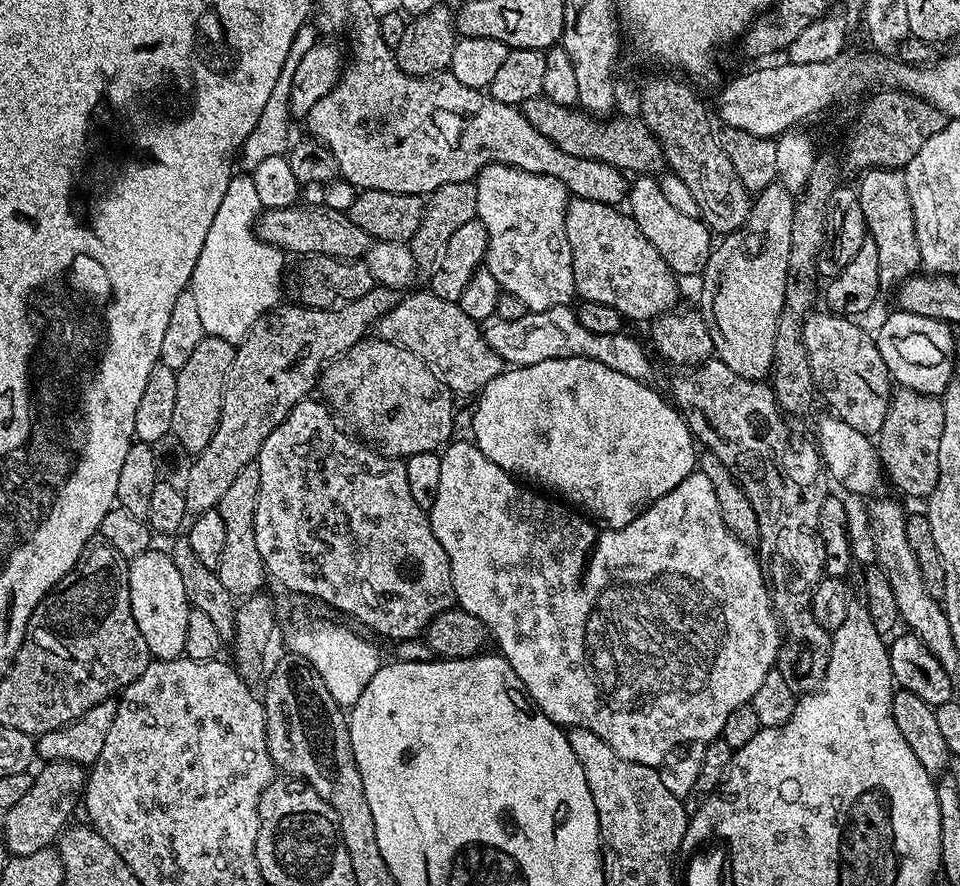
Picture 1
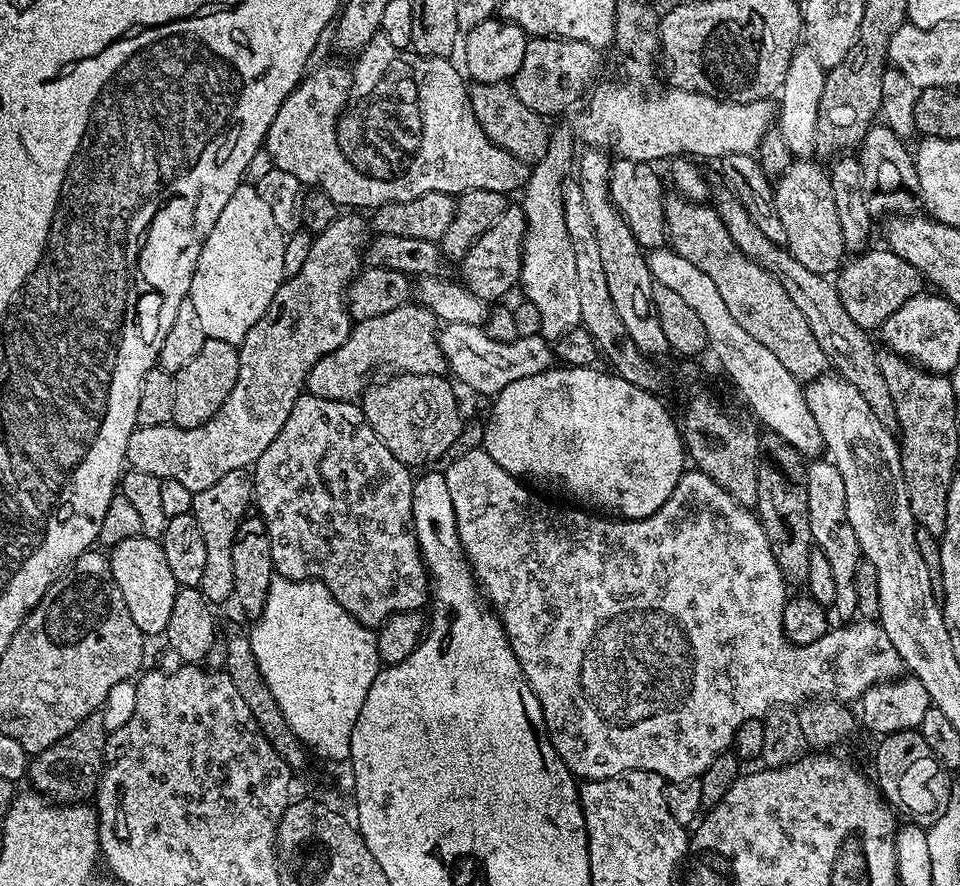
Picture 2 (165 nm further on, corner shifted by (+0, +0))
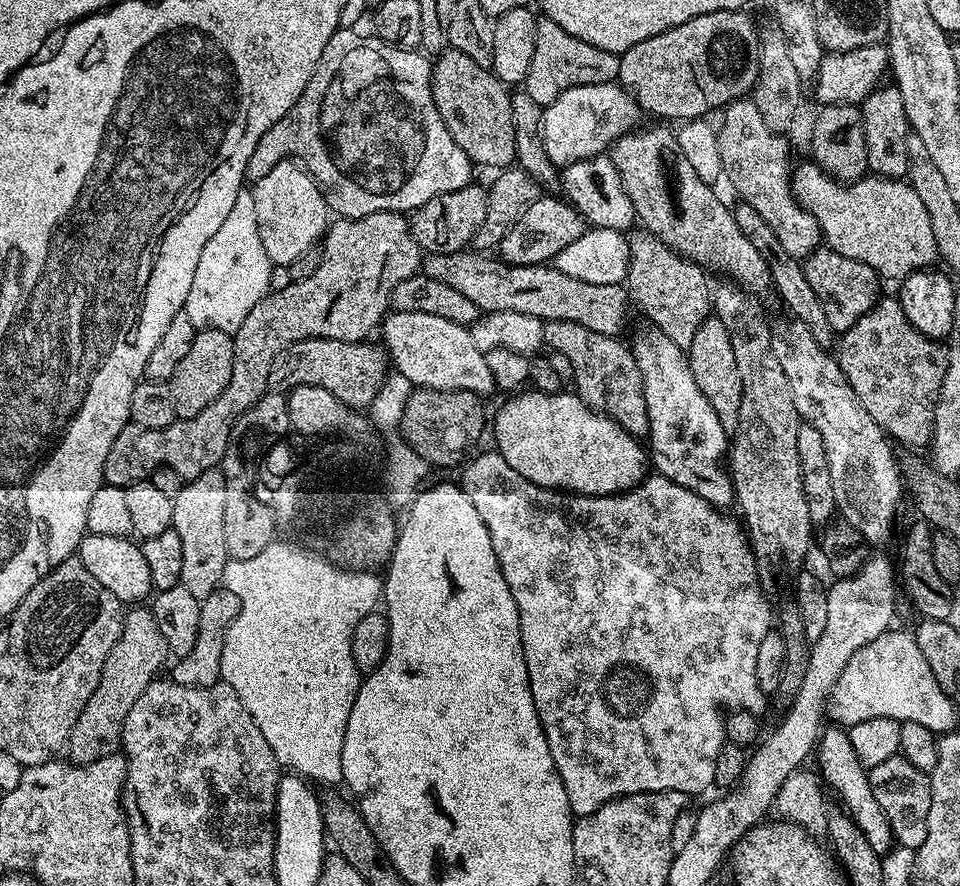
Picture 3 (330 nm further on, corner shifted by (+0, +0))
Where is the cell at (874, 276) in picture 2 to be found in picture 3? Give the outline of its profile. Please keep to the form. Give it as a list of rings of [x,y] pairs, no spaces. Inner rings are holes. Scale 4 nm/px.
[[[831,250],[823,251],[816,252],[808,261],[803,261],[804,274],[806,282],[810,284],[810,290],[814,290],[822,310],[826,312],[826,322],[830,322],[833,333],[843,334],[876,303],[878,277],[873,268],[867,268],[862,262]]]

